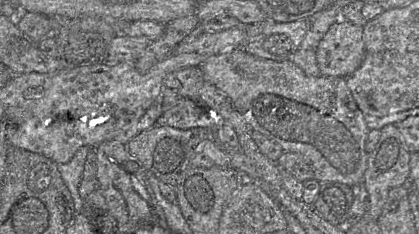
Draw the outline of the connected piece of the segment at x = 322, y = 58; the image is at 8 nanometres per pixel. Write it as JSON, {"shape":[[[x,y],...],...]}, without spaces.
{"shape":[[[342,19],[334,23],[320,41],[316,57],[321,75],[347,78],[365,57],[363,27]]]}

